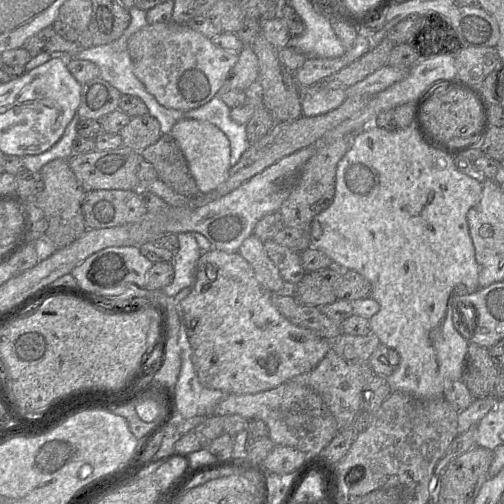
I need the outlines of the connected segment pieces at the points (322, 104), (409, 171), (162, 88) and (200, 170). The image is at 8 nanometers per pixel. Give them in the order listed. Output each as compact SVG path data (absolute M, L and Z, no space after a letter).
M319 84L299 87L302 113L313 117L326 114L339 107L346 99L346 90L326 89Z
M371 124L355 135L352 146L338 163L333 202L327 209L316 215L311 222L309 230L311 247L320 250L332 262L347 270L358 272L371 284L371 297L378 302L380 308L369 319L370 331L378 337L381 344L395 350L399 354L399 364L387 378L391 392L407 393L418 399L434 399L443 397L446 385L462 378L469 341L456 330L453 324L453 312L455 310L463 314L466 308L457 306L456 301L459 300L458 297L471 294L479 288L478 264L475 258L473 242L469 234L467 213L480 202L482 191L483 183L458 171L454 164L454 158L426 145L412 125L405 129L389 131Z
M173 21L147 24L128 39L133 72L159 104L176 110L198 108L217 96L240 52L216 47L186 24Z
M187 118L177 121L169 134L181 148L200 194L213 191L226 181L231 168L230 142L217 126L207 121Z

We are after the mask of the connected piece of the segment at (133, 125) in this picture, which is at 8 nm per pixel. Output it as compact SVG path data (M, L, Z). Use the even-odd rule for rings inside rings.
M148 113L131 117L129 123L121 129L119 135L124 146L136 152L141 152L154 144L162 133L159 121Z

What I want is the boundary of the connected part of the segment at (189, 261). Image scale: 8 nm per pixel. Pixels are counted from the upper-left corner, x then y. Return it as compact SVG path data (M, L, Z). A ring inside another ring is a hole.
M181 232L177 237L179 248L171 261L174 267L173 280L162 291L150 291L155 295L162 295L166 301L174 299L183 289L193 286L201 257L201 249L193 233Z

